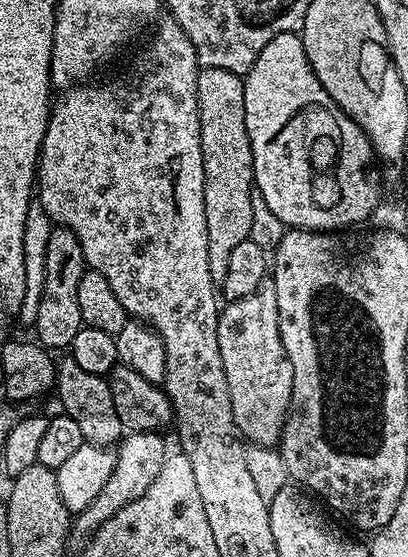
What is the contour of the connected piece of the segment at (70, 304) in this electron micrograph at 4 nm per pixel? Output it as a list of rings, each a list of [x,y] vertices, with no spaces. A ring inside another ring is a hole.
[[[52,227],[49,234],[49,250],[45,250],[45,282],[41,302],[37,306],[37,318],[33,325],[34,339],[48,350],[70,349],[73,338],[85,327],[81,318],[81,306],[77,303],[77,286],[81,274],[87,271],[87,260],[81,250],[77,234],[68,228]]]

